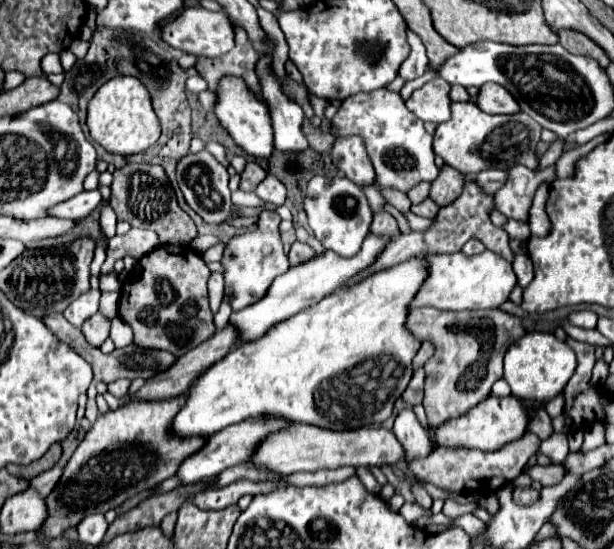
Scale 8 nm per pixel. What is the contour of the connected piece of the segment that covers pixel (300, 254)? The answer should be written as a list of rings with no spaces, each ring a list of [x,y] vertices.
[[[294,242],[288,254],[290,264],[298,264],[298,260],[310,260],[310,256],[314,256],[314,250],[306,242]]]

